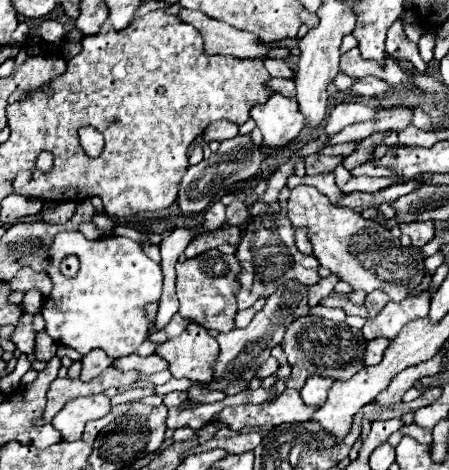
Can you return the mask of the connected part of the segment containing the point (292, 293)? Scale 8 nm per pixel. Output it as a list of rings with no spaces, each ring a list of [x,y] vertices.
[[[288,281],[288,283],[280,285],[276,289],[276,293],[272,293],[266,299],[264,309],[252,319],[252,323],[246,329],[234,329],[230,333],[220,333],[218,335],[220,357],[218,357],[216,365],[214,365],[214,381],[208,385],[210,389],[224,391],[236,379],[252,381],[252,377],[256,375],[258,367],[268,359],[268,355],[270,355],[268,351],[282,341],[288,323],[292,323],[298,317],[308,313],[310,307],[308,307],[308,293],[306,293],[306,289],[308,287],[298,283],[298,281]]]

